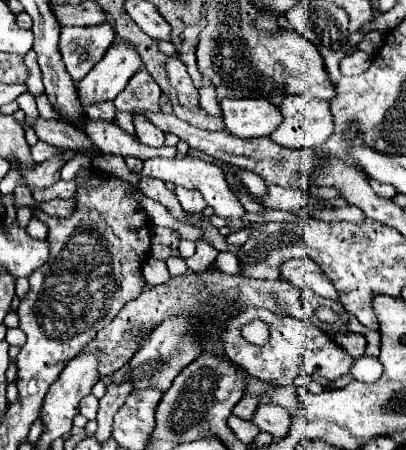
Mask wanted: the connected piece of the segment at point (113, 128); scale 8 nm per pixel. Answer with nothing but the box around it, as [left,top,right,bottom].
[85,121,177,160]

